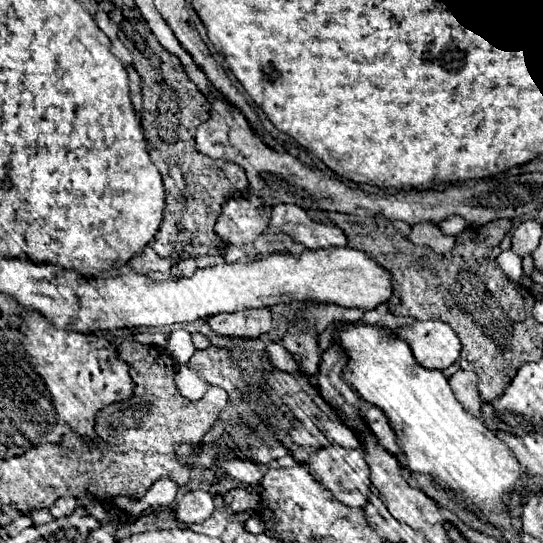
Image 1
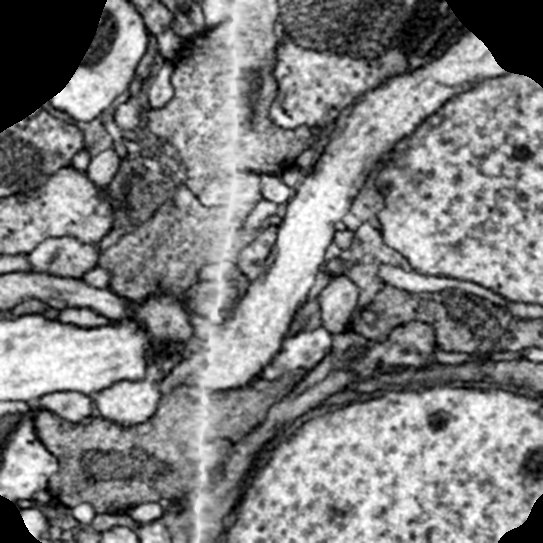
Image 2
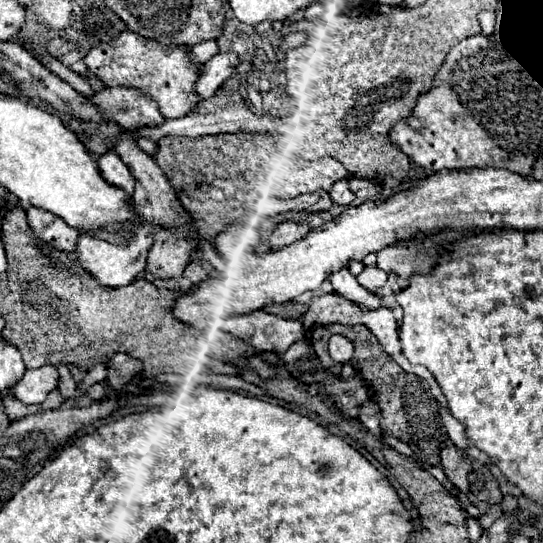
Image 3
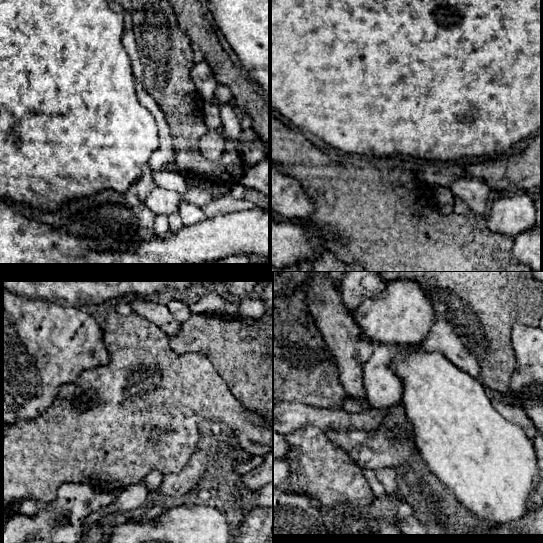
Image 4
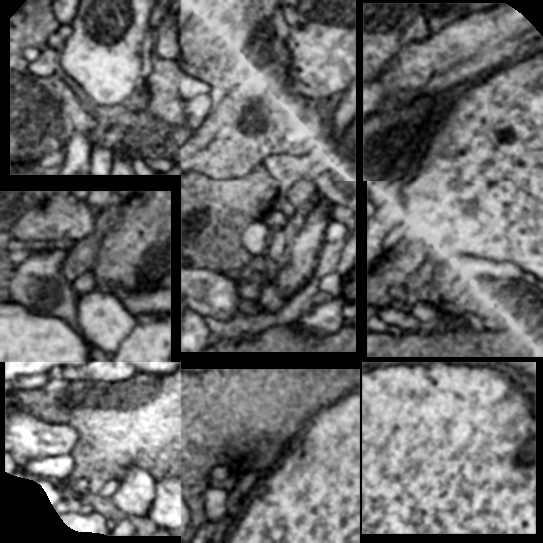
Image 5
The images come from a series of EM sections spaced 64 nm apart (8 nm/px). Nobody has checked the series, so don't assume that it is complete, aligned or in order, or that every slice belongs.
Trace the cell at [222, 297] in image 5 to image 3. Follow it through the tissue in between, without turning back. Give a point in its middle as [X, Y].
[155, 200]

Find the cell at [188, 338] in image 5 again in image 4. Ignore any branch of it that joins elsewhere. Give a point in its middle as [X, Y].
[360, 284]

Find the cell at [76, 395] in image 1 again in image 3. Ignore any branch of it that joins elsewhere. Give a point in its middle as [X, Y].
[490, 104]

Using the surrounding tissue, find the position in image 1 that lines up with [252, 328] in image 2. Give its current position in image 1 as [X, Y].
[308, 278]

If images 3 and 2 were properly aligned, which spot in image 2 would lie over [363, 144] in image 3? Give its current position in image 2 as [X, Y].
[265, 143]

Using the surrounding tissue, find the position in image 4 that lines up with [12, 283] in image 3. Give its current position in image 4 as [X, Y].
[511, 309]

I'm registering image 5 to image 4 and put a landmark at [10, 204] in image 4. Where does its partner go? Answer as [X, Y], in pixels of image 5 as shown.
[449, 92]

